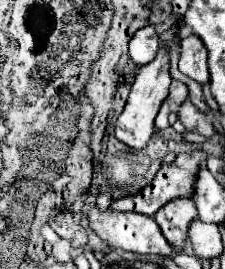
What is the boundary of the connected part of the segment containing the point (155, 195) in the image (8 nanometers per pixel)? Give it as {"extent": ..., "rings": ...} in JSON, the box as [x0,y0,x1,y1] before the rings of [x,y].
{"extent":[111,152,205,216],"rings":[[[181,152],[177,154],[177,158],[171,164],[161,164],[159,172],[155,174],[155,178],[137,194],[133,196],[123,196],[111,202],[111,210],[119,210],[119,212],[137,212],[143,216],[153,216],[159,208],[163,208],[163,204],[167,204],[169,200],[175,198],[189,198],[193,194],[193,184],[195,184],[195,174],[197,170],[205,164],[205,154],[203,152]]]}

